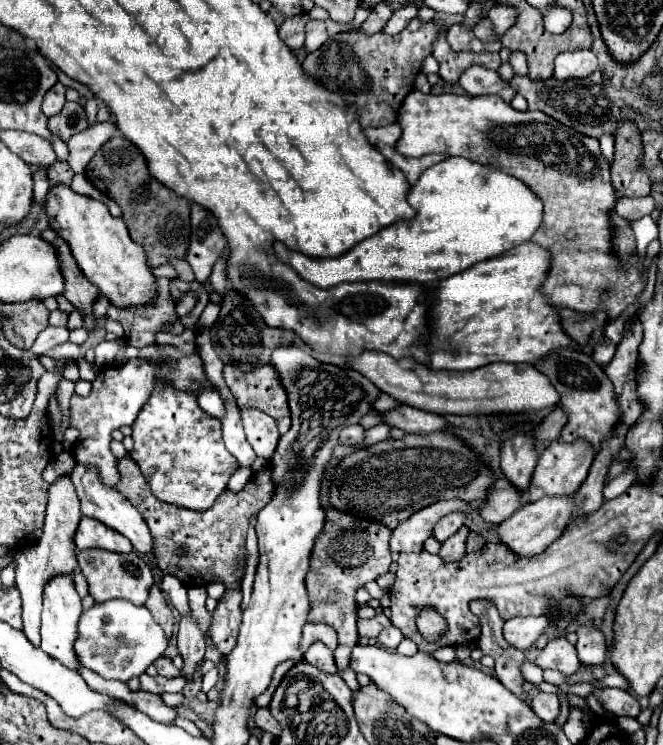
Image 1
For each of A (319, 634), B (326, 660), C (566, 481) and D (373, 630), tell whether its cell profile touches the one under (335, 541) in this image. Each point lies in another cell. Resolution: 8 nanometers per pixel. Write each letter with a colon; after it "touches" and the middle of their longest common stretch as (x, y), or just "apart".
A: touches (330, 627)
B: touches (334, 661)
C: apart
D: touches (357, 628)

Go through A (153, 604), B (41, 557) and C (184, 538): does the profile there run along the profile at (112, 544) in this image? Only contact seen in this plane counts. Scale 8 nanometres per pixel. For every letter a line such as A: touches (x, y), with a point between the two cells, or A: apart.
A: apart
B: touches (75, 531)
C: apart

